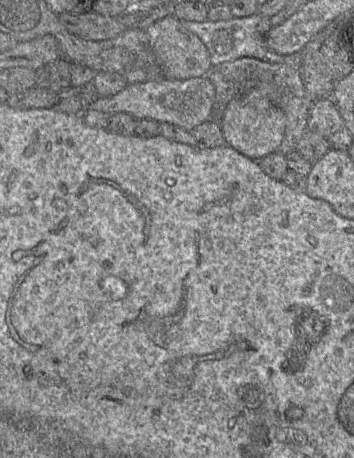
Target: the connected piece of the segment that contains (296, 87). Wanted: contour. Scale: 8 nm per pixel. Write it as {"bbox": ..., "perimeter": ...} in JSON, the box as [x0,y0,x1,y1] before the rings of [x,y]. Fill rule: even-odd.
{"bbox":[206,57,313,155],"perimeter":[[[241,57],[213,66],[206,76],[215,87],[215,116],[211,119],[220,121],[223,110],[232,99],[247,92],[260,92],[273,105],[280,108],[286,117],[284,137],[276,152],[287,155],[296,149],[299,140],[307,130],[310,109],[313,104],[298,68],[285,63],[271,63],[253,57]]]}

